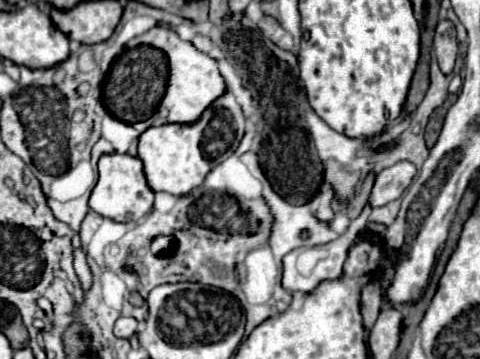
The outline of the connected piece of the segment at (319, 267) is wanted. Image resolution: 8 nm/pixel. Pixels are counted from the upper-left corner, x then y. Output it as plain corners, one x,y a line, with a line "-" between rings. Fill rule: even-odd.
365,205
365,209
361,211
361,215
351,221
349,231
347,231
345,235
337,237
335,241
331,241
331,243
327,243
327,245
323,245
323,247
317,247
319,259
315,259
315,253
313,253
313,249
309,249
309,247
299,247
299,249
293,249
291,253
287,253
287,255
283,257
283,279
281,279
283,287
285,287
287,291
305,291
305,293
309,293
309,291
317,289
319,283
323,283
323,281
339,279
341,273
343,273
343,265
345,265
345,259
347,259
347,251
349,251
349,247
355,243
359,231
365,229
369,213
371,213
371,207

